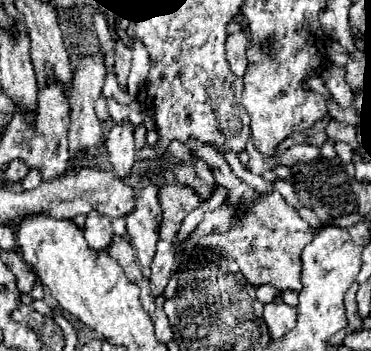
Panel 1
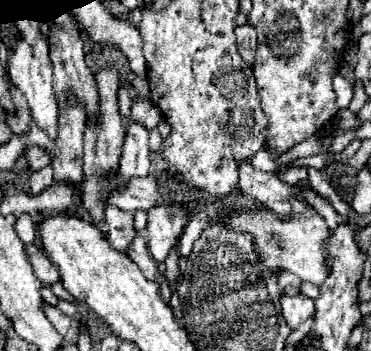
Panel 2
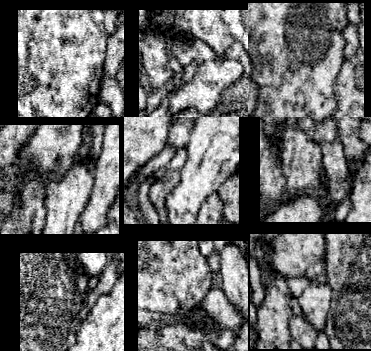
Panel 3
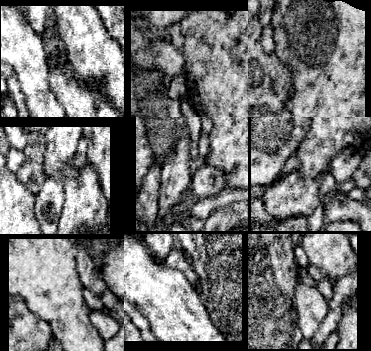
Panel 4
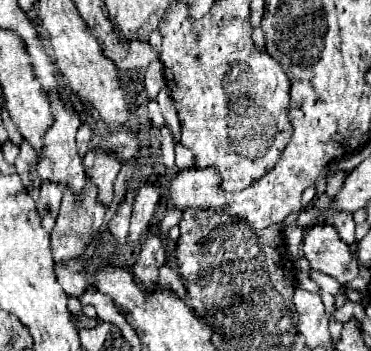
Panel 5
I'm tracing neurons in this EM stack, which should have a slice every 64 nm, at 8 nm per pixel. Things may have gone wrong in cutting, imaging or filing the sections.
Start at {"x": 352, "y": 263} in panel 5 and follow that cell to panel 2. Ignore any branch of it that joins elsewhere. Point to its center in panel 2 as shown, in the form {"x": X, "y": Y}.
{"x": 300, "y": 246}

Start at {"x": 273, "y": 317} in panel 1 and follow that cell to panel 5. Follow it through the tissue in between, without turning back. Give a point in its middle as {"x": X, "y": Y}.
{"x": 314, "y": 324}

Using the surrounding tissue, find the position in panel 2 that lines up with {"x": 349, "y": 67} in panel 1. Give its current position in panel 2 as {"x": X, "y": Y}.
{"x": 364, "y": 57}

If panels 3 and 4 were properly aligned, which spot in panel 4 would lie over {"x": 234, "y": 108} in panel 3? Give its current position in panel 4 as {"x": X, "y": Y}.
{"x": 296, "y": 213}

